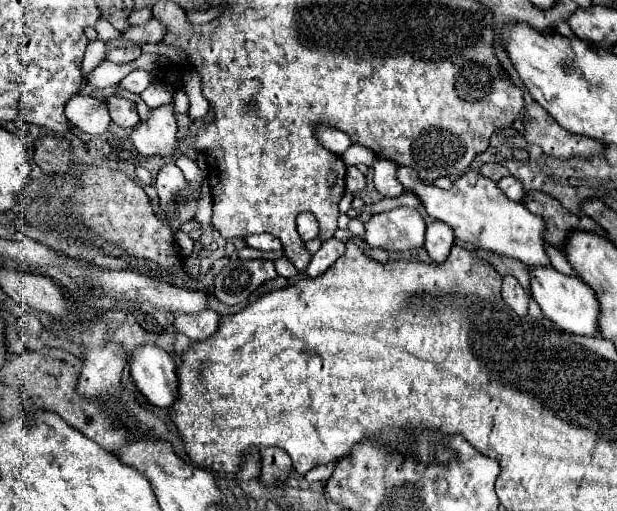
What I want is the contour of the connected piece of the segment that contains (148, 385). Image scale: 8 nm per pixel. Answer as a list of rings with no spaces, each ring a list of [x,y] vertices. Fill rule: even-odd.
[[[154,344],[138,346],[130,354],[130,376],[140,394],[154,406],[168,408],[178,396],[174,358]]]

